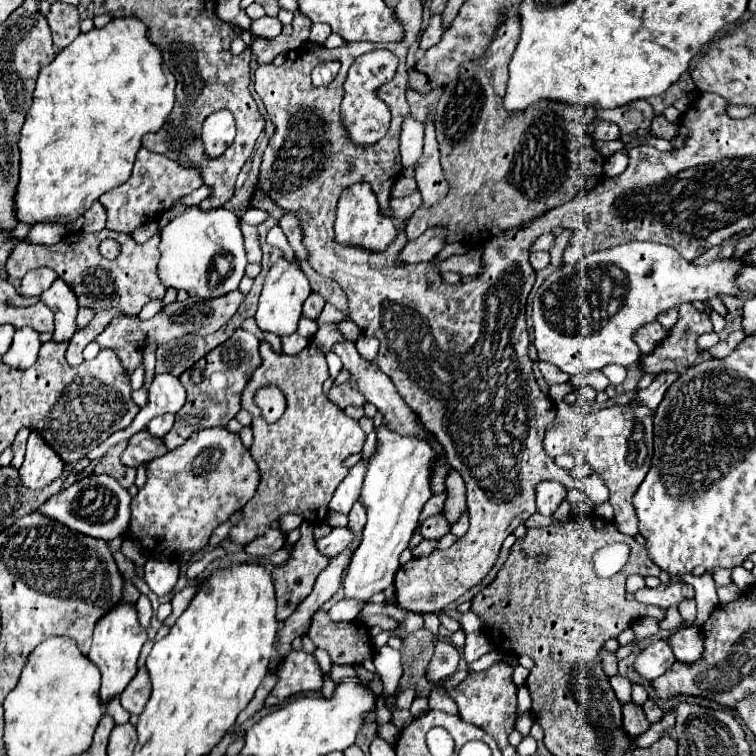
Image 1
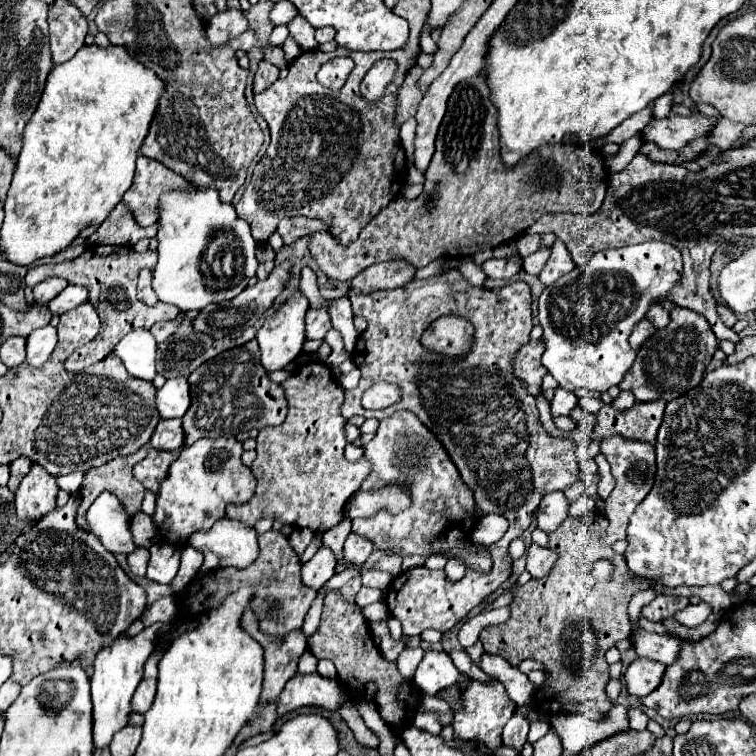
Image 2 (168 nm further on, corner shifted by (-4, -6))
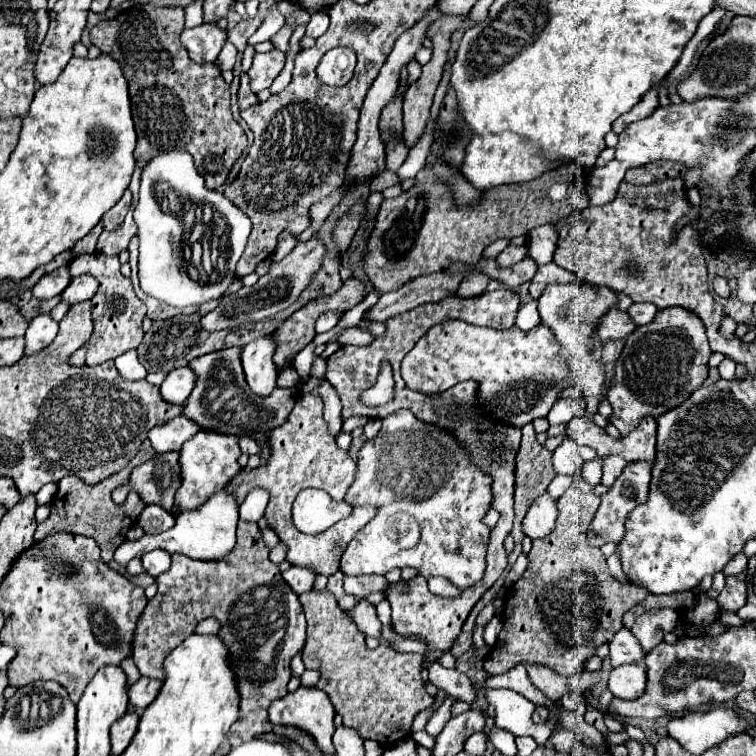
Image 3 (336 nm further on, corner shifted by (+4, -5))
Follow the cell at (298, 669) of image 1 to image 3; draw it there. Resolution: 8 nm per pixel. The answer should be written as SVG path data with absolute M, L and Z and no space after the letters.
M299 686L295 692L271 702L269 720L273 724L289 724L307 730L327 754L333 752L333 704L329 696L311 686Z

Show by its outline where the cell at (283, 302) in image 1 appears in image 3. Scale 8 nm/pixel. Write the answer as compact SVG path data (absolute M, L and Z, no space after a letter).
M263 334L243 348L241 364L245 378L257 396L267 396L275 388L275 378L279 374L279 368L273 362L275 350L277 342L273 340L273 334Z

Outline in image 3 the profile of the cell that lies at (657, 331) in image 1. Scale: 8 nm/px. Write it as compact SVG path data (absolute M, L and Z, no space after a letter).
M611 310L605 320L601 320L601 326L599 326L599 334L601 334L601 340L623 340L627 338L633 330L637 328L637 324L631 320L631 316L627 312L621 312L621 310Z

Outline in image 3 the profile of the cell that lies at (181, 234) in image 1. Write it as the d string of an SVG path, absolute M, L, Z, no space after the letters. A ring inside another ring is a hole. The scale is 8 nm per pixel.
M171 150L171 152L159 154L159 158L153 158L153 160L155 162L149 162L143 168L139 204L135 208L135 224L139 230L137 236L139 236L141 290L175 308L187 308L187 306L197 306L197 304L203 304L209 300L217 300L235 282L235 266L241 258L247 236L251 232L251 220L221 192L205 188L205 180L195 170L193 158L189 158L187 152ZM205 204L209 204L213 210L217 210L229 226L227 274L225 274L225 278L219 278L213 284L199 284L199 282L191 280L185 270L185 260L183 260L183 232L185 232L183 216L187 214L189 208L205 206Z

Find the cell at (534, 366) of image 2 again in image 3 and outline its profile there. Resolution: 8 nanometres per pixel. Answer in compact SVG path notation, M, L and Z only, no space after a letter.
M445 320L435 326L431 326L425 336L419 338L419 342L413 346L411 352L401 362L401 374L405 384L411 390L425 392L425 394L437 394L459 380L475 380L479 382L479 398L485 402L485 412L491 416L501 418L503 422L513 422L513 426L525 426L525 422L531 422L539 416L547 416L553 402L559 398L561 390L569 386L565 382L565 370L561 370L555 364L555 354L559 352L559 344L553 336L553 332L539 324L527 332L519 328L509 330L493 330L483 326L473 326L463 320Z

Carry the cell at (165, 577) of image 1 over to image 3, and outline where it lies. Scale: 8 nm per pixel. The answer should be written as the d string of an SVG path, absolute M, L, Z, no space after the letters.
M157 548L153 552L147 552L141 560L143 560L145 572L149 576L153 576L153 578L159 576L159 574L163 574L163 572L167 572L169 566L171 566L171 554L165 552L165 550L161 550L161 548Z

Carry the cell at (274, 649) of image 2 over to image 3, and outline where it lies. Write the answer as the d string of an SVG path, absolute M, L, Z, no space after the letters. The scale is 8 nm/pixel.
M212 617L201 621L195 628L195 633L201 635L217 634L221 624Z

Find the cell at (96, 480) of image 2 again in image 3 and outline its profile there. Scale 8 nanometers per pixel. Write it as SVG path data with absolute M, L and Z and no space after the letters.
M145 440L137 452L137 456L129 462L129 466L125 466L123 470L119 470L117 474L97 482L97 484L87 484L83 482L81 478L77 478L75 474L71 476L65 476L63 480L59 480L59 490L57 490L57 498L53 500L53 506L51 506L51 516L41 522L37 526L37 532L35 532L35 540L39 542L45 534L49 532L71 532L71 534L85 534L85 536L91 536L95 538L97 546L101 548L101 558L105 562L111 562L113 560L113 552L115 548L125 540L125 534L129 530L129 526L133 526L137 522L137 516L143 512L145 508L145 502L141 502L139 494L137 492L129 492L127 500L123 504L115 504L111 500L111 492L121 486L121 484L127 484L129 482L129 474L133 470L133 466L149 460L151 456L155 454L153 446L149 440Z

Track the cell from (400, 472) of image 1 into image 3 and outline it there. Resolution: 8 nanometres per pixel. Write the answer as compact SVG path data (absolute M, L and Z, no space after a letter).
M307 488L293 502L293 524L305 534L318 534L351 512L347 502L333 502L323 490Z

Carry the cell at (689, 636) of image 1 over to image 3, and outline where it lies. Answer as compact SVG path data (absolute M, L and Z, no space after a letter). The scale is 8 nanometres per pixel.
M621 628L613 640L609 642L609 658L611 658L611 666L621 666L621 664L639 664L645 660L647 652L643 650L643 646L639 644L639 640L633 636L633 632L629 628Z

